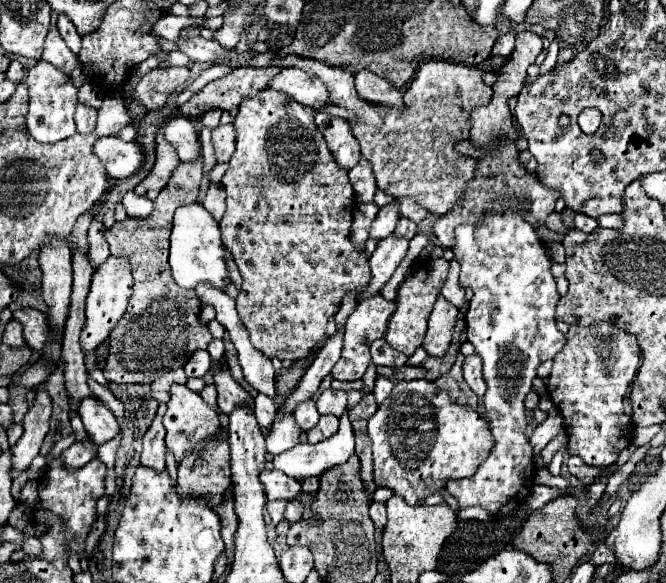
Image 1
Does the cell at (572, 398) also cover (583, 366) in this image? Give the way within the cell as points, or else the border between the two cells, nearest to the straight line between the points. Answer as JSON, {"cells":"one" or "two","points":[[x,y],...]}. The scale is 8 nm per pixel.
{"cells":"one","points":[[577,382]]}

